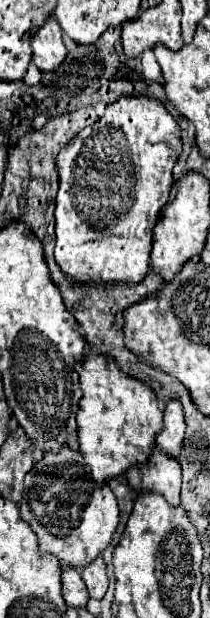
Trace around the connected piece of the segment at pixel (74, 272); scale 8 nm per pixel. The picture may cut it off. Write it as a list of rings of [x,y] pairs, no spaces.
[[[135,96],[135,98],[119,98],[117,102],[109,104],[105,110],[105,116],[99,118],[93,126],[83,128],[57,156],[57,170],[61,176],[61,186],[59,186],[59,194],[57,194],[57,208],[55,208],[55,216],[57,216],[57,226],[55,226],[55,234],[57,234],[57,244],[55,244],[55,262],[59,264],[61,272],[73,282],[73,284],[125,284],[125,286],[137,286],[143,282],[143,278],[149,272],[149,252],[151,252],[151,242],[153,242],[153,228],[161,216],[163,206],[167,204],[171,186],[173,186],[173,166],[177,162],[181,154],[181,130],[177,120],[165,110],[165,106],[159,100],[149,100],[143,96]]]

